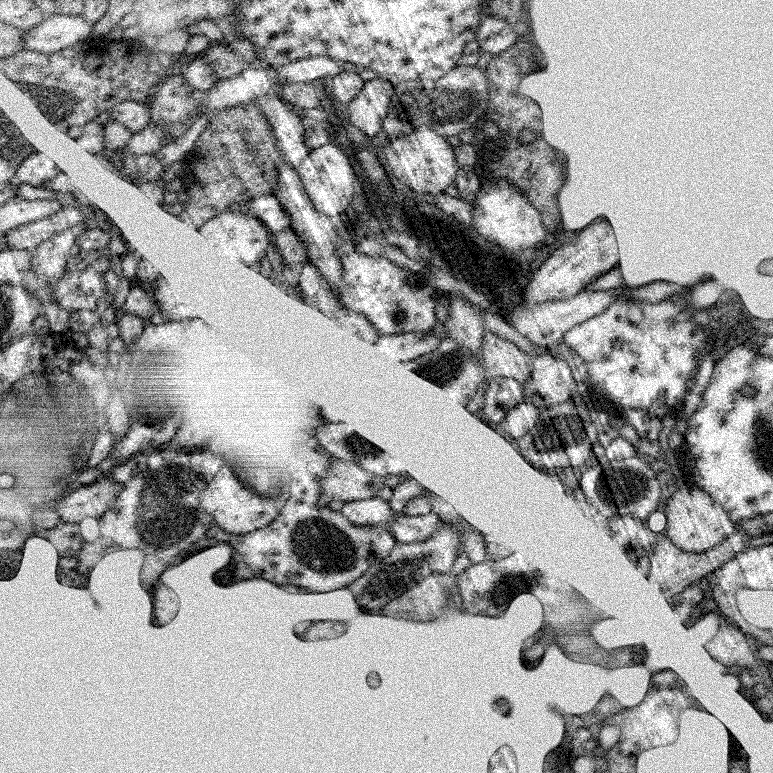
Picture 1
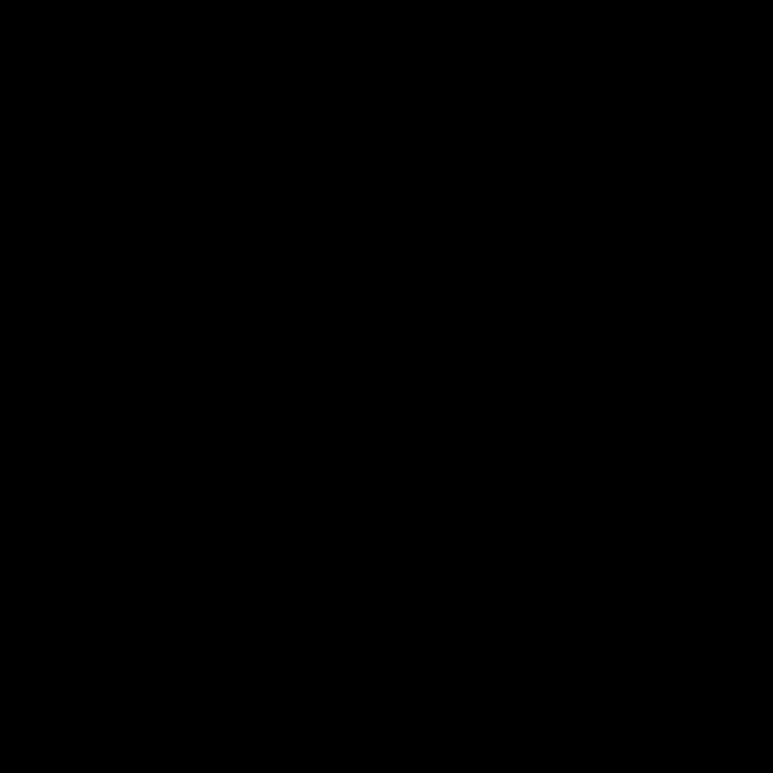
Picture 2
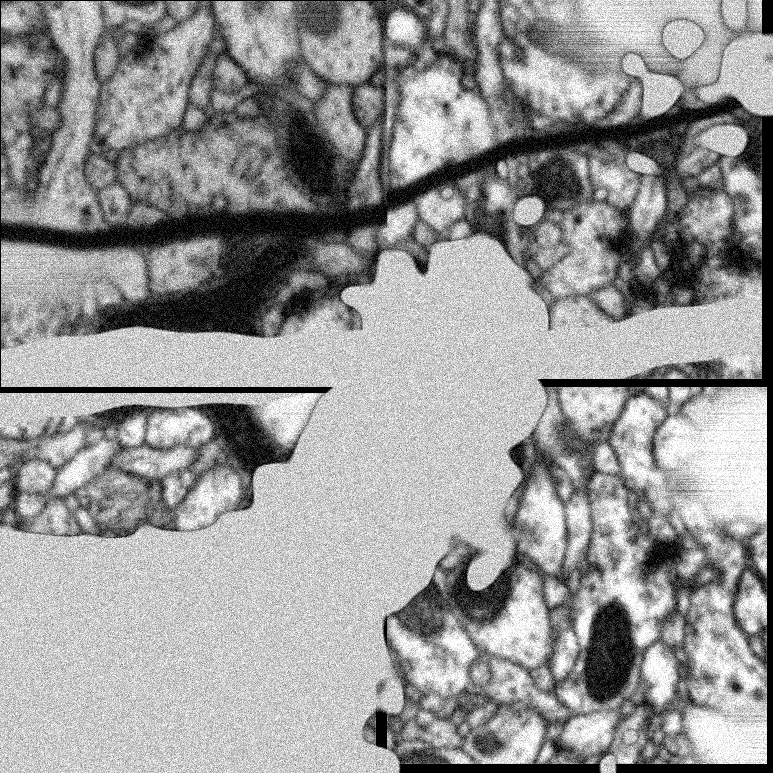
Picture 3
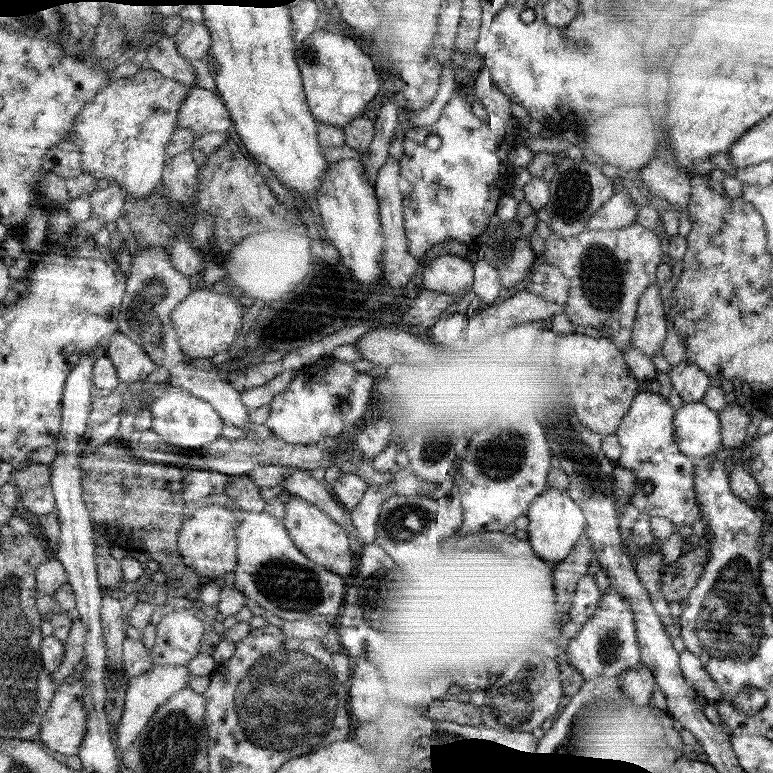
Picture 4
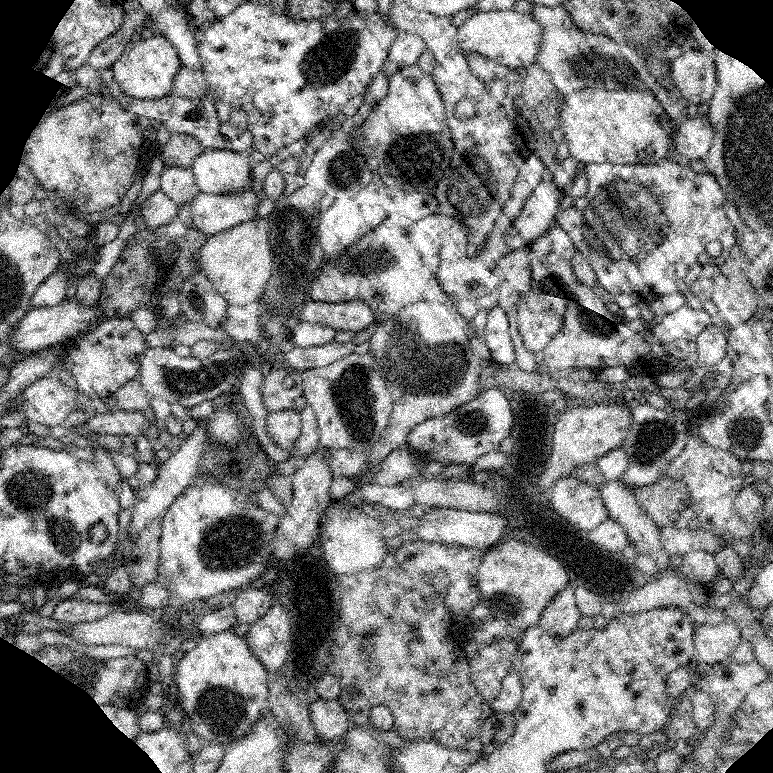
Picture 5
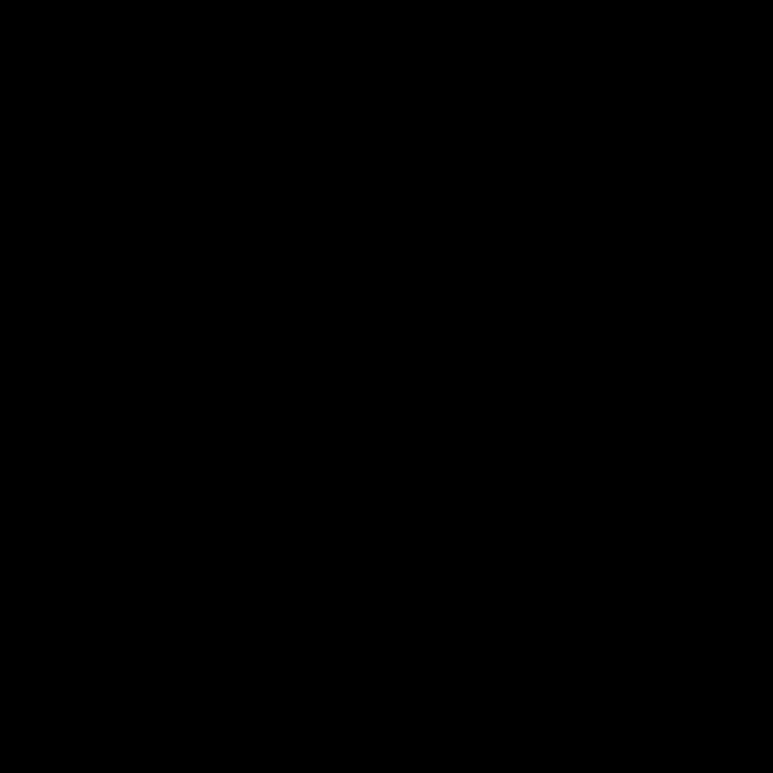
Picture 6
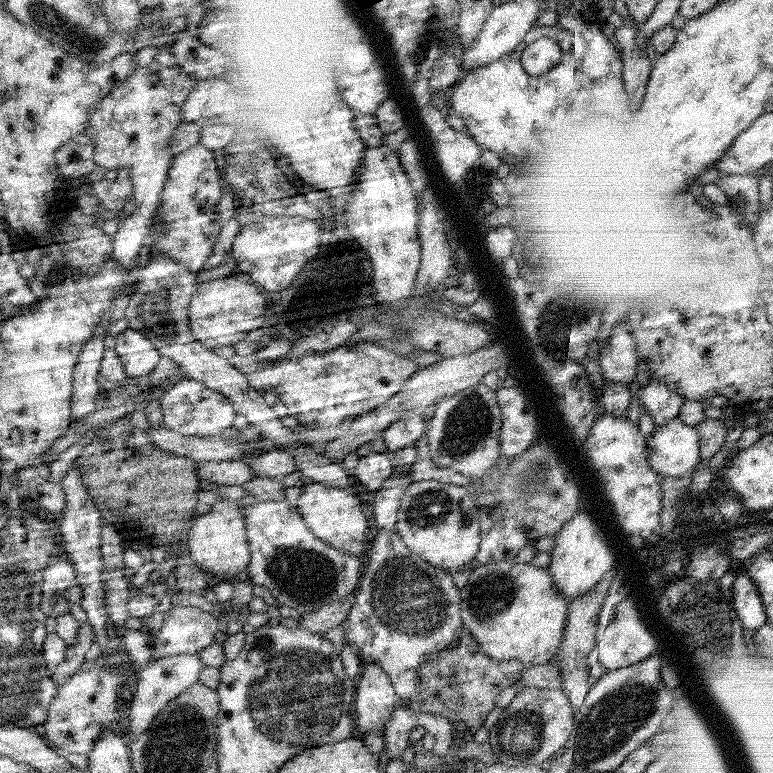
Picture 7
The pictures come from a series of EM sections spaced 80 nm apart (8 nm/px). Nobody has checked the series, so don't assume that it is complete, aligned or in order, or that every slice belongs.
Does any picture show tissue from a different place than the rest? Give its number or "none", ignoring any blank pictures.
none

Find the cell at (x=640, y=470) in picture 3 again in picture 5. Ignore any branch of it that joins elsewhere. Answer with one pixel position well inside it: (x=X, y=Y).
(x=211, y=212)

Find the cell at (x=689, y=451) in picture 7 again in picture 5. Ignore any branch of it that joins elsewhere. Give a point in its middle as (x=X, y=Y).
(x=214, y=171)

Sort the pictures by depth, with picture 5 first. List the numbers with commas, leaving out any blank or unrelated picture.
5, 3, 1, 4, 7

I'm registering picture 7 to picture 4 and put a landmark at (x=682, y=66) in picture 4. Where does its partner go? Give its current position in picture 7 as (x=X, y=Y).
(x=664, y=77)

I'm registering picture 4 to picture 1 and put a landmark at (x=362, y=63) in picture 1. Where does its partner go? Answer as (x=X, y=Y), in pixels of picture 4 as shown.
(x=89, y=351)

